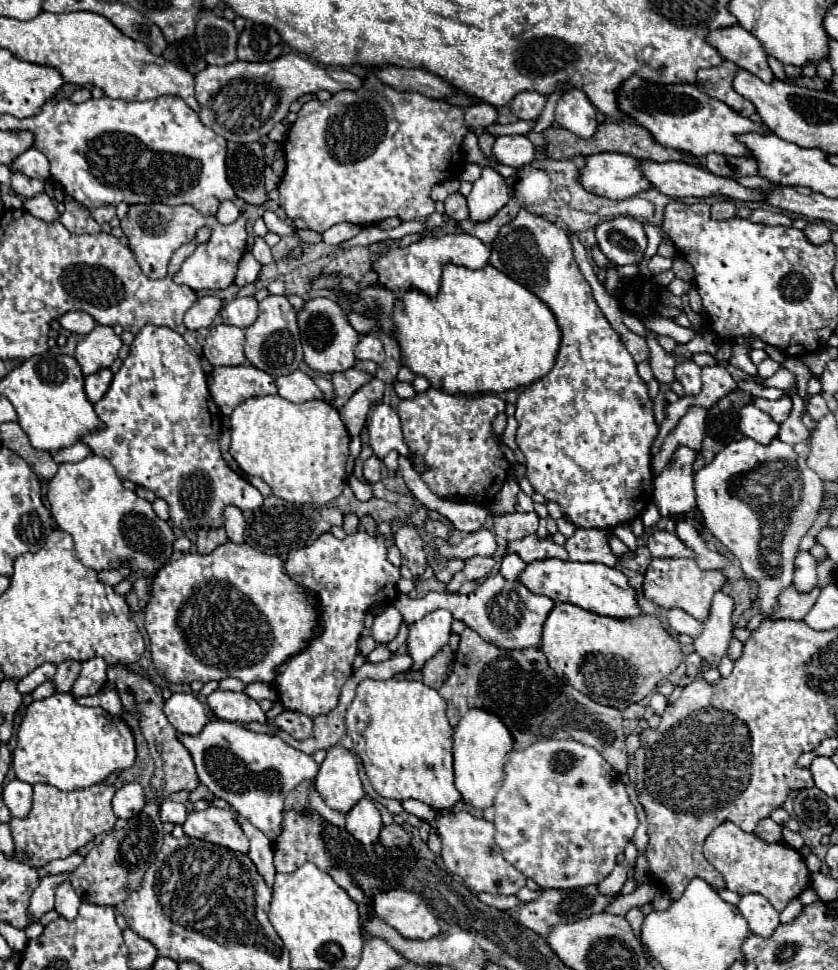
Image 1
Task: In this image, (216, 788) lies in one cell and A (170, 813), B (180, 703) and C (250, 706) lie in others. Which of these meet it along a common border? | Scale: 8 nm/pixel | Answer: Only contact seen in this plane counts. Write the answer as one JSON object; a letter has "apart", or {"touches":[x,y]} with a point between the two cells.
{"A":"apart","B":{"touches":[195,733]},"C":{"touches":[229,721]}}

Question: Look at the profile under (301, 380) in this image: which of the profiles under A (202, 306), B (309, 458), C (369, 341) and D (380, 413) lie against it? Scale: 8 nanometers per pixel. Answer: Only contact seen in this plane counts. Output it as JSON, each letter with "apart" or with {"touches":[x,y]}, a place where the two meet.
{"A":"apart","B":{"touches":[297,402]},"C":"apart","D":"apart"}

